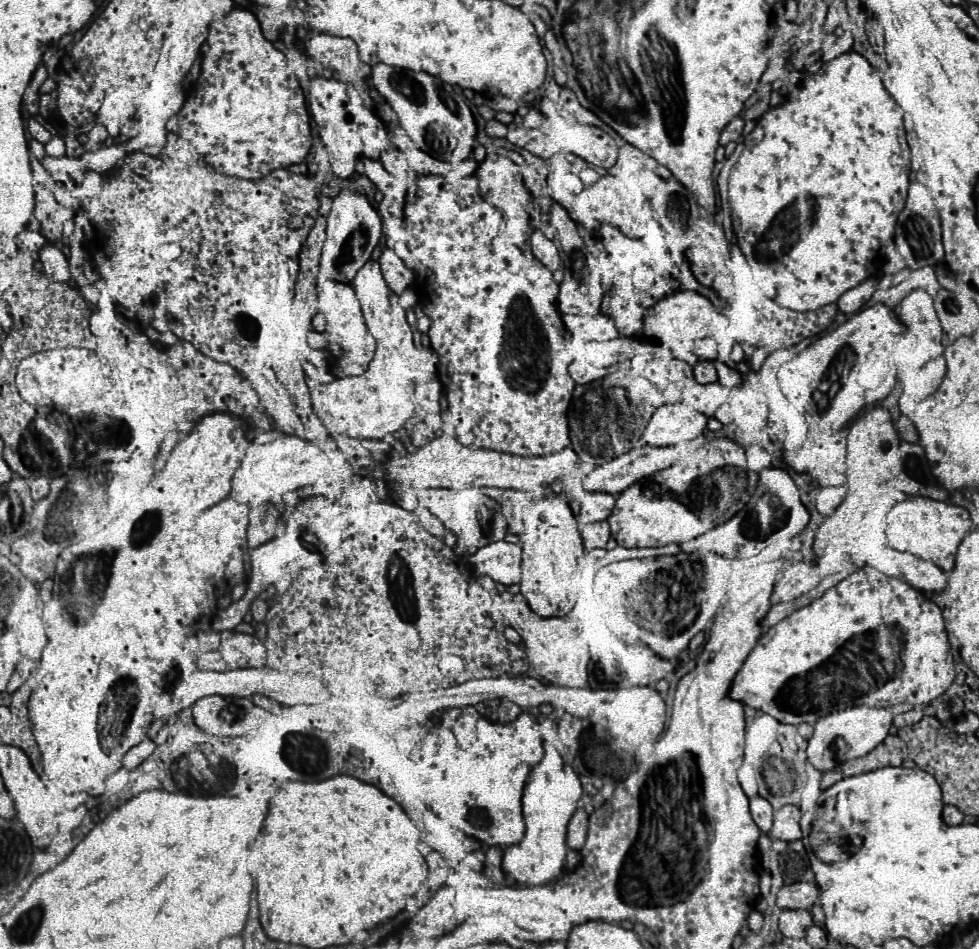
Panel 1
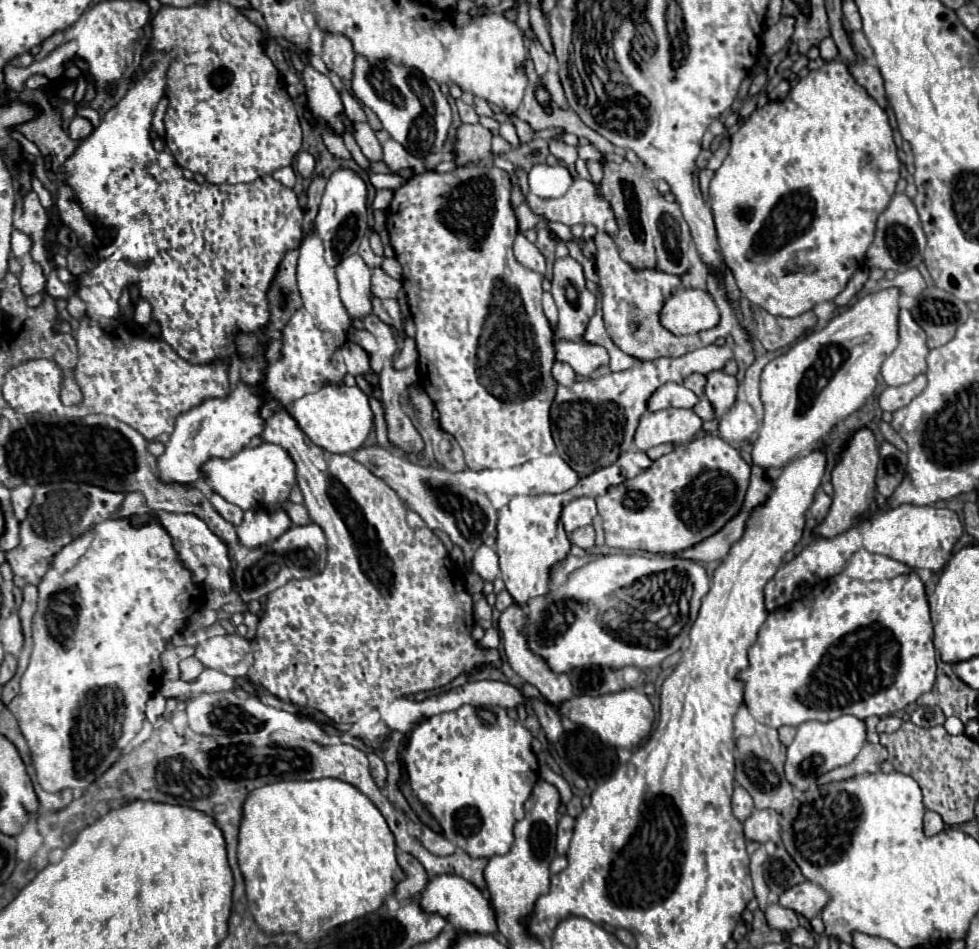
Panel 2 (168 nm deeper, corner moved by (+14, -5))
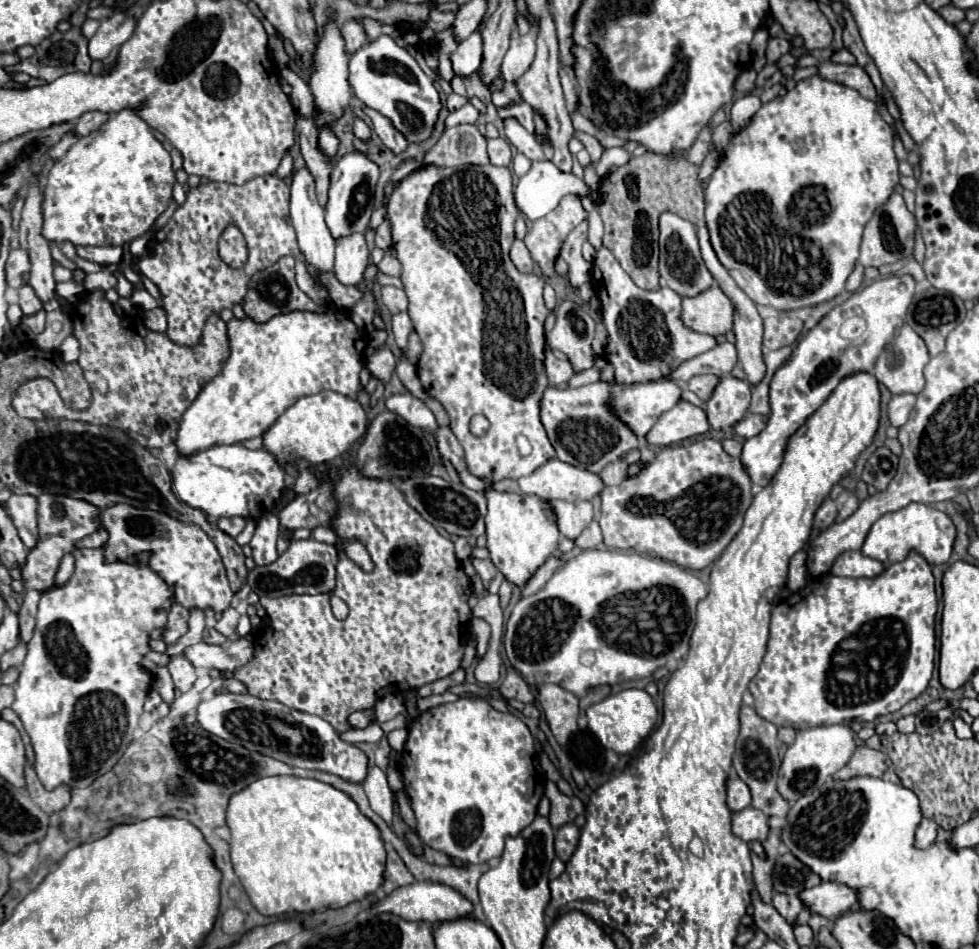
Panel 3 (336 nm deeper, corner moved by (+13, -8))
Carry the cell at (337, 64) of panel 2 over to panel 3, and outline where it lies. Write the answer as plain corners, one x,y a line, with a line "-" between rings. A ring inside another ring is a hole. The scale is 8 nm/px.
357,18
347,20
347,22
343,24
341,32
343,32
343,38
345,38
345,42
347,42
347,52
349,52
349,54
355,52
355,50
359,50
359,48
367,42
367,34
365,34
365,30
363,30
363,24
361,24
361,20
357,20

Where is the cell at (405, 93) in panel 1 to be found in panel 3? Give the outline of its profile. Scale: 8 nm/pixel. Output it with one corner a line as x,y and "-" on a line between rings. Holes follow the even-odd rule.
383,34
371,42
365,42
351,56
349,70
353,94
369,108
387,116
409,142
421,142
431,136
441,110
439,94
433,86
433,80
419,68
415,58
391,36

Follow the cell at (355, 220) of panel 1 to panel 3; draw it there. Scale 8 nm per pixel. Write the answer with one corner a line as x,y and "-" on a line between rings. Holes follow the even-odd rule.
349,152
341,156
331,170
331,188
329,188
329,202
325,208
325,222
333,234
333,238
347,236
351,232
365,232
369,226
369,218
375,206
373,192
379,180
379,166
367,158
363,152

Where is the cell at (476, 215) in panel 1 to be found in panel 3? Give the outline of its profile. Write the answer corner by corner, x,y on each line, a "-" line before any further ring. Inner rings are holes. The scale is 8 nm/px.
429,164
397,184
387,210
393,248
403,266
401,282
409,298
409,318
423,342
423,354
417,362
419,380
425,392
437,398
447,410
451,430
463,446
467,470
477,478
493,482
529,476
547,460
555,458
555,450
539,420
539,396
547,388
547,376
543,372
543,322
547,318
543,304
545,278
539,274
521,274
509,258
509,246
515,240
513,224
519,216
511,192
509,168
493,164
437,168
-
475,414
483,414
491,422
483,436
469,432
469,420
-
519,434
525,434
533,446
533,454
527,458
517,452
515,438

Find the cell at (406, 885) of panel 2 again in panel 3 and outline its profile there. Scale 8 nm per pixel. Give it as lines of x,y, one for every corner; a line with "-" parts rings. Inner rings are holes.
387,846
387,866
385,866
383,878
385,878
385,882
383,882
385,892
393,892
395,888
399,888
403,884
415,882
415,878
409,874
407,866
403,864
399,854
391,846

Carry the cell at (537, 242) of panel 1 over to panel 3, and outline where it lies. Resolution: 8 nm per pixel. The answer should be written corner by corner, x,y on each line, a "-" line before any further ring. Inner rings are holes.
521,240
513,242
513,246
511,246
511,260
513,260
513,264
515,264
515,268
519,272
533,272
535,270
535,262
531,260
529,250
527,250
527,246

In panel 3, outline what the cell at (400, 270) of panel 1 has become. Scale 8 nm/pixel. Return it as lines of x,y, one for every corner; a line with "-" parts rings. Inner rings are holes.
383,286
381,288
381,300
387,306
387,310
391,314
399,314
407,310
407,296
403,292
403,288
395,288
395,286

